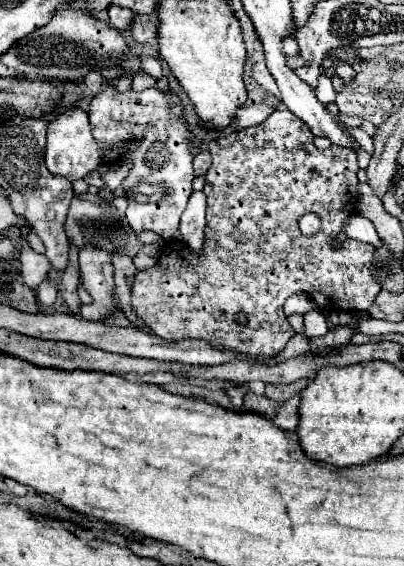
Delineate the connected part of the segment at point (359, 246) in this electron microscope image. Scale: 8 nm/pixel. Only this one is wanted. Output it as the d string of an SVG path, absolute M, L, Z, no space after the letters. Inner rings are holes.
M275 110L263 124L259 126L251 126L251 128L243 128L243 130L237 130L233 134L221 134L221 136L215 136L213 140L207 142L207 150L211 152L213 156L213 164L205 176L205 188L203 192L207 194L207 228L205 228L205 244L203 244L203 252L197 254L193 252L189 246L181 244L181 242L171 242L171 244L165 244L163 250L161 250L161 258L159 262L145 270L145 272L137 272L135 276L135 284L131 288L131 302L133 302L133 310L137 312L137 316L149 326L149 332L163 338L163 340L169 340L169 342L179 342L179 340L185 340L185 338L201 338L205 342L209 342L213 348L217 350L231 350L231 352L239 352L239 354L247 354L247 356L253 356L255 360L269 360L273 356L277 356L285 344L289 342L289 338L293 336L293 330L285 318L285 312L283 312L283 304L289 296L297 294L297 292L305 292L309 294L315 304L321 308L321 310L327 310L327 312L363 312L363 310L369 310L369 306L375 302L377 294L379 294L379 284L377 280L373 280L371 276L371 260L373 260L373 254L375 254L375 246L373 244L365 244L365 242L359 242L359 240L343 240L337 248L333 246L333 240L337 238L341 226L347 222L347 218L351 214L357 212L357 204L359 204L359 190L357 190L357 172L359 172L359 166L357 166L357 154L351 152L349 148L339 148L339 146L329 146L327 150L319 150L315 148L313 144L313 132L307 128L307 124L303 124L303 120L299 120L293 112L287 112L287 110ZM307 212L315 212L321 220L321 228L317 234L313 236L305 236L301 230L299 230L299 218ZM237 312L245 312L249 322L245 326L237 324L235 322L235 314Z

